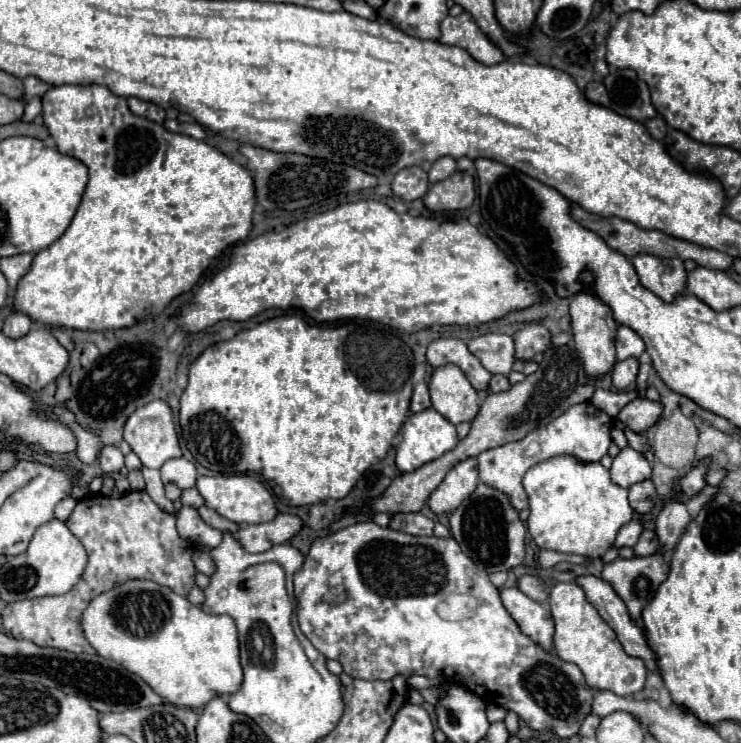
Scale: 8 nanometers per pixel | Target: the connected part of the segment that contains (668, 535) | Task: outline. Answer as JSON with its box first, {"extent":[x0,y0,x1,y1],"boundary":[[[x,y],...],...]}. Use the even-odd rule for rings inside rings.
{"extent":[656,498,692,552],"boundary":[[[670,498],[664,504],[662,512],[656,518],[658,538],[660,538],[660,544],[662,544],[662,552],[672,550],[678,544],[678,540],[680,540],[680,536],[686,530],[690,520],[692,520],[692,516],[688,514],[686,504],[680,502],[678,498]]]}

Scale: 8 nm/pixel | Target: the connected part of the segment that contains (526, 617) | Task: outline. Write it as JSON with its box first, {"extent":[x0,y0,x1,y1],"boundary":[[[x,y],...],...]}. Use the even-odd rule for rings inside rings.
{"extent":[500,588,554,650],"boundary":[[[518,588],[500,590],[500,600],[526,636],[530,636],[544,650],[552,650],[554,622],[552,622],[548,606],[528,598]]]}

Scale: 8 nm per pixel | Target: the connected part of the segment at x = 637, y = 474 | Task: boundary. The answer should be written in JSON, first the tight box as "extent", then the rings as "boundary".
{"extent":[610,446,652,488],"boundary":[[[630,446],[620,450],[620,454],[614,458],[610,468],[612,482],[622,488],[630,488],[632,484],[650,478],[650,474],[652,474],[652,468],[644,458],[644,454],[632,450]]]}

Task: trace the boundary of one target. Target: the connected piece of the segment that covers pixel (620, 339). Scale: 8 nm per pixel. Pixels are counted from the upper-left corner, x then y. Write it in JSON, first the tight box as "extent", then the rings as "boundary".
{"extent":[616,326,644,360],"boundary":[[[618,326],[616,334],[616,358],[626,360],[630,356],[638,358],[644,352],[644,340],[628,326]]]}

